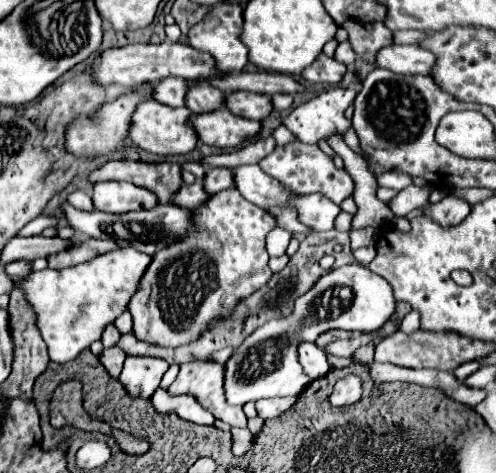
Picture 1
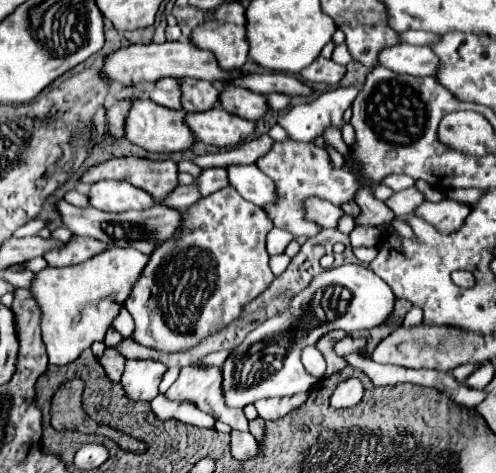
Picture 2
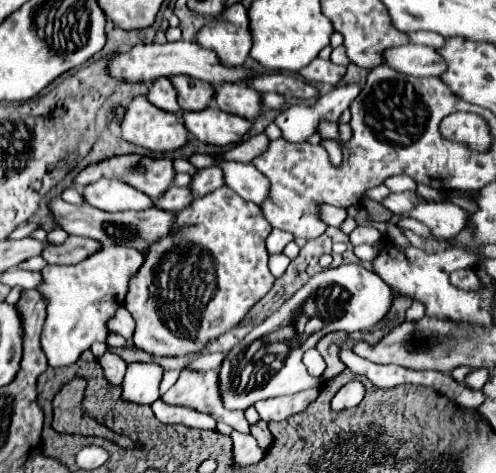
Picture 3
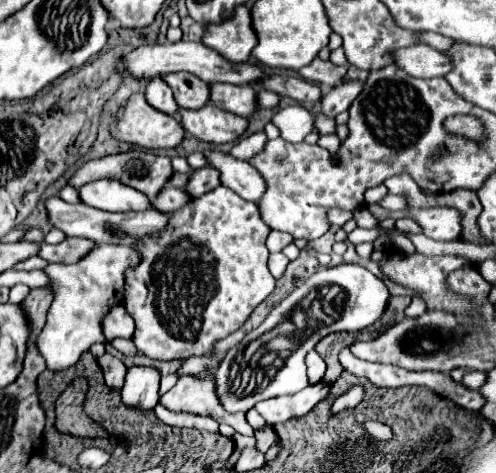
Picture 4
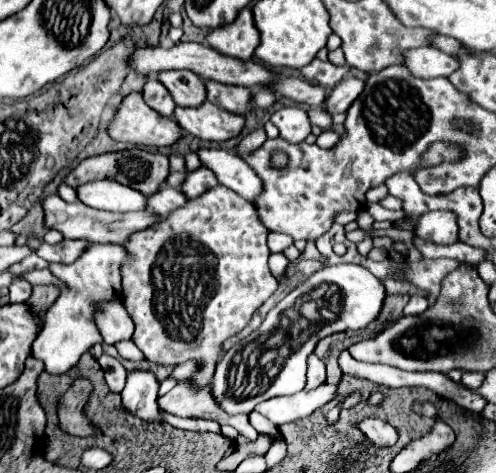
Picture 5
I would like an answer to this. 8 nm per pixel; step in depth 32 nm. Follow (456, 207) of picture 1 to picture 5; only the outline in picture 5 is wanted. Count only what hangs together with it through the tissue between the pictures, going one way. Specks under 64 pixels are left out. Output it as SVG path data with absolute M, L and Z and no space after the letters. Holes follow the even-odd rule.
M450 210L424 212L418 218L416 234L436 244L452 244L458 240L458 218Z

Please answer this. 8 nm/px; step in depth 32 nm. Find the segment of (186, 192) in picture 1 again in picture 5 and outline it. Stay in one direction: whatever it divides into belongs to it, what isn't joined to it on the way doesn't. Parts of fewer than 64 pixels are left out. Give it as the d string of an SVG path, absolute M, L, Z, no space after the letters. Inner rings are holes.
M162 184L160 186L160 192L156 192L156 196L150 196L148 198L148 210L156 212L156 214L162 214L162 216L168 216L170 212L174 212L176 208L184 206L188 198L184 196L182 190L176 190L168 184Z

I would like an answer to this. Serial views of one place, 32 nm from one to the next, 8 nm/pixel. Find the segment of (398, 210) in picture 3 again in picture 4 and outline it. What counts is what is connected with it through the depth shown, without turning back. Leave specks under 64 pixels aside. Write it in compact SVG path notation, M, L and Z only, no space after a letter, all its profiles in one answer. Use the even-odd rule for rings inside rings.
M388 194L382 202L382 208L386 210L408 210L408 200L404 196L396 196L396 194Z

